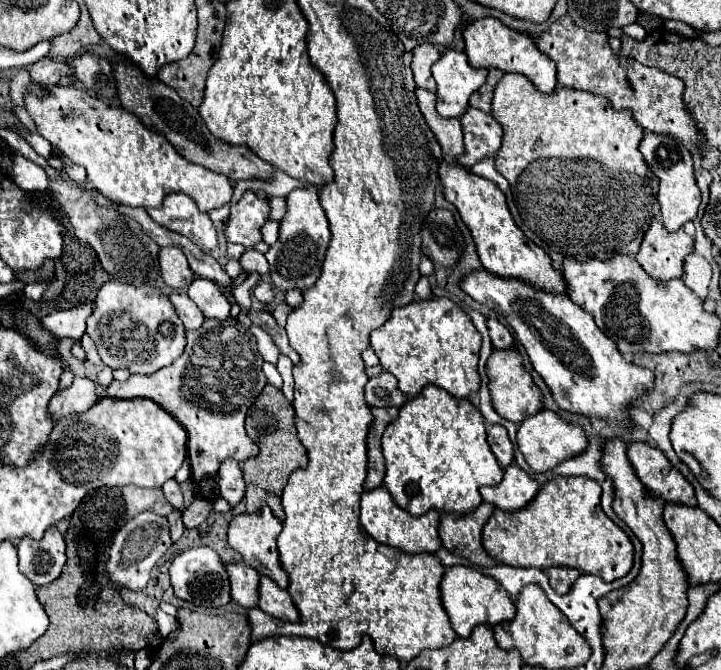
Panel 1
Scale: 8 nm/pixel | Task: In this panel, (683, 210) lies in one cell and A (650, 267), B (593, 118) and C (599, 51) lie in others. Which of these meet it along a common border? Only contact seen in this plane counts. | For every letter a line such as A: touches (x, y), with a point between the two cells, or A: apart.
A: touches (669, 229)
B: touches (652, 173)
C: touches (667, 134)

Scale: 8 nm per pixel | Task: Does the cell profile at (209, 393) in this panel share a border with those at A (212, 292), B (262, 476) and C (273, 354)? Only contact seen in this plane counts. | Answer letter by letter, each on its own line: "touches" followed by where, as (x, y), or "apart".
A: touches (217, 319)
B: touches (246, 430)
C: touches (256, 345)

